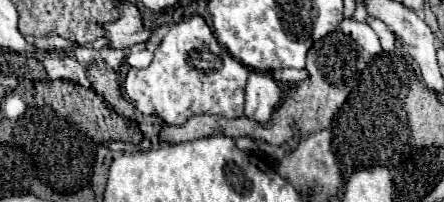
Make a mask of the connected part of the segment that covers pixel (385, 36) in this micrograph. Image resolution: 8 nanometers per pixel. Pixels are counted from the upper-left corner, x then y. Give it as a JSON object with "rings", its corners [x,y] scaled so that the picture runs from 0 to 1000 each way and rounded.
{"rings":[[[827,89],[827,119],[831,119],[831,129],[845,149],[845,168],[854,178],[863,248],[867,248],[867,257],[890,257],[890,178],[885,178],[885,158],[881,158],[858,99],[849,99],[849,89]]]}

